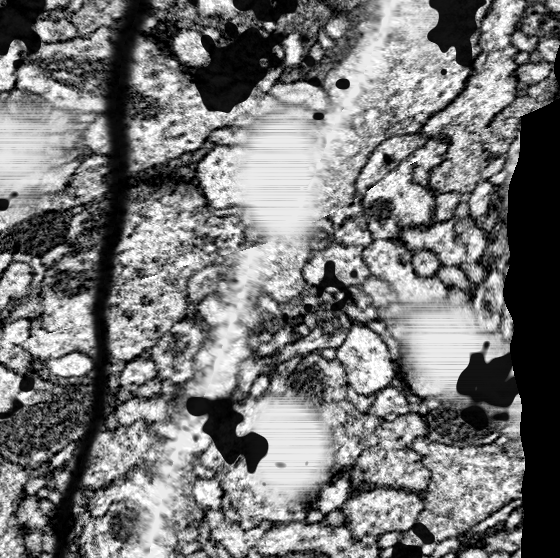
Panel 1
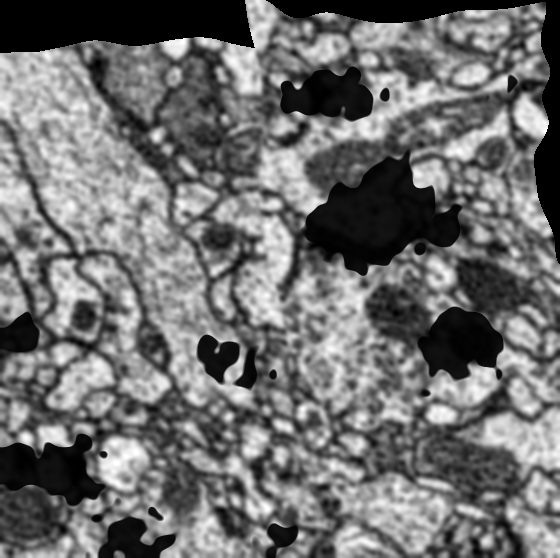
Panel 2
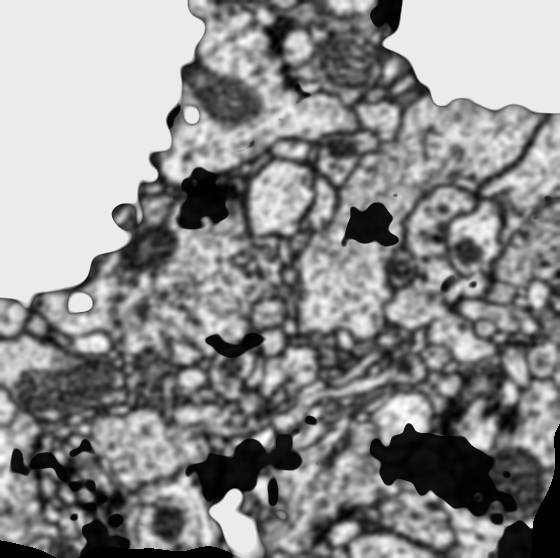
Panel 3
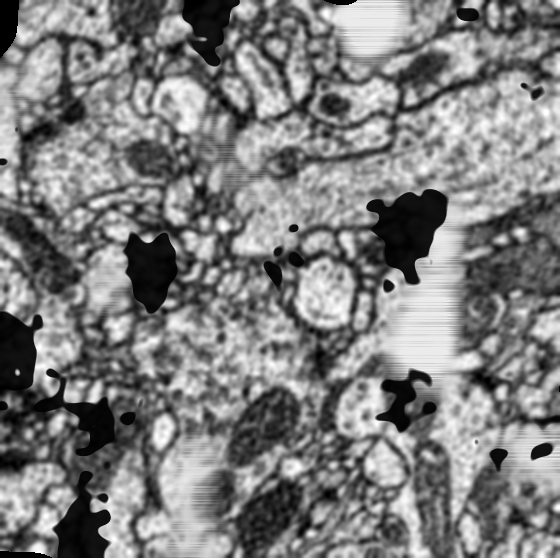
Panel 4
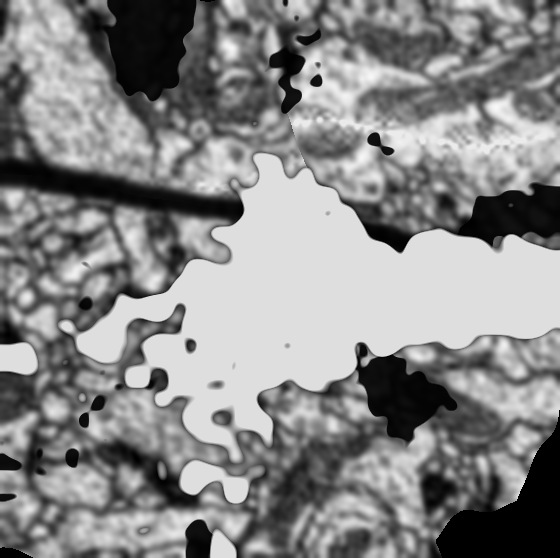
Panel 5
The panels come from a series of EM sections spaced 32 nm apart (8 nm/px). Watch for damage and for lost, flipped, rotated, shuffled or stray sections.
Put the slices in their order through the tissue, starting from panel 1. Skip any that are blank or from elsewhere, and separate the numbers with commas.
1, 3, 2, 4, 5

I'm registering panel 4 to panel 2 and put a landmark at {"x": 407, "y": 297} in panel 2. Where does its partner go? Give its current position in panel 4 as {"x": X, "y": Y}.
{"x": 279, "y": 433}

